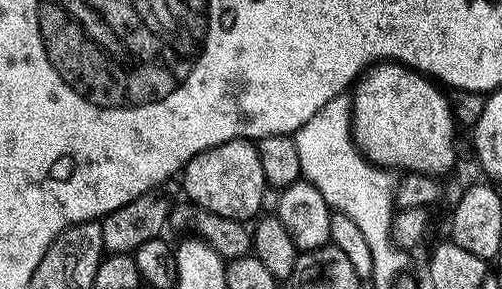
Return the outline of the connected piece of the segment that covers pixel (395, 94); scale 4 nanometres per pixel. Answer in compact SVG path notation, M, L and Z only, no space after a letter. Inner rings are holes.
M384 61L368 67L354 84L351 101L351 134L355 137L359 152L369 162L399 173L416 171L422 175L443 177L455 163L457 124L455 114L451 111L450 98L442 93L444 94L428 76L411 67L402 67L400 63Z

